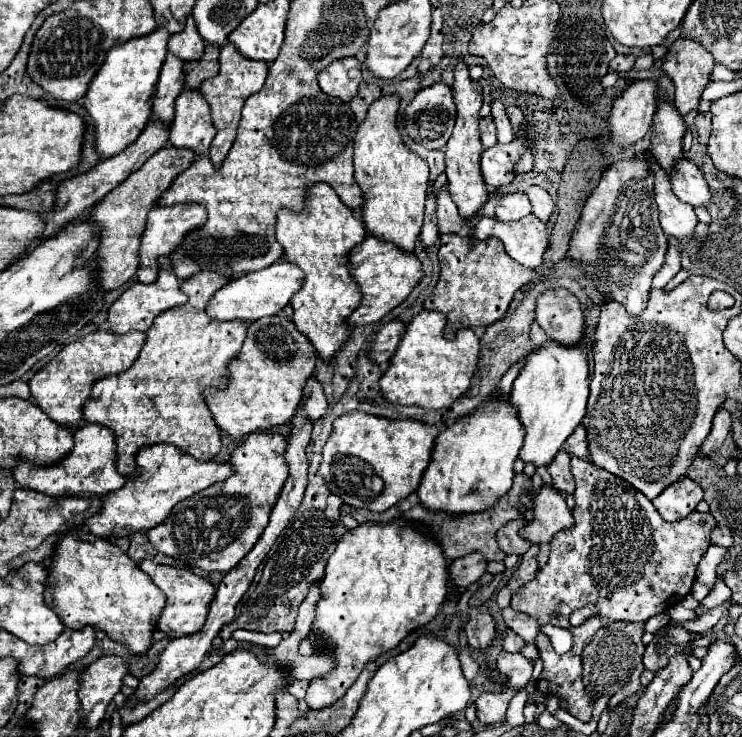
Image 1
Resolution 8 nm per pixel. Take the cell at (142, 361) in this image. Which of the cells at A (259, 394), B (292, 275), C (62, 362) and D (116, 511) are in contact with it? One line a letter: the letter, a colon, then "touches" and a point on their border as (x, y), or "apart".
A: touches (226, 385)
B: touches (222, 319)
C: touches (109, 376)
D: touches (167, 443)

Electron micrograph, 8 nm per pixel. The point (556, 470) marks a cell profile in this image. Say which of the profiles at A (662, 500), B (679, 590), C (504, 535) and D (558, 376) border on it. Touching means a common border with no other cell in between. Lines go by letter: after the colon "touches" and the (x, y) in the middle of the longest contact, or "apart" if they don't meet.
A: apart
B: touches (572, 474)
C: apart
D: touches (554, 457)

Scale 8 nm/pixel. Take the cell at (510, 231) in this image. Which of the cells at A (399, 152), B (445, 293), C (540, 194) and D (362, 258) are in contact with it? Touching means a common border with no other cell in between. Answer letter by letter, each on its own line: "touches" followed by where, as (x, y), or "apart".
A: apart
B: touches (504, 250)
C: touches (537, 218)
D: apart

